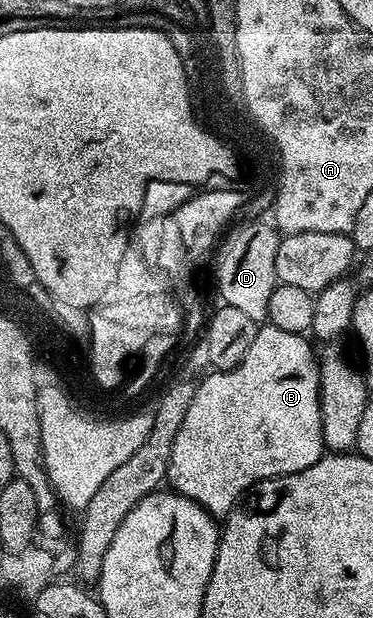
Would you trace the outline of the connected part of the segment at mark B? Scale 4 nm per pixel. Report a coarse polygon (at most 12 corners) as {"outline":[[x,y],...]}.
{"outline":[[264,323],[198,381],[167,480],[223,518],[325,455],[319,362]]}

